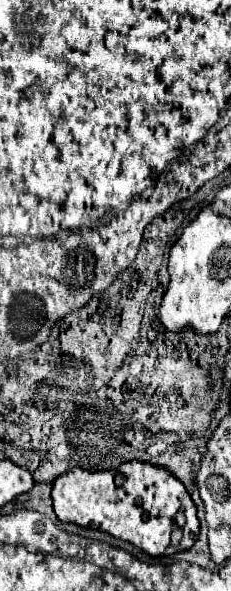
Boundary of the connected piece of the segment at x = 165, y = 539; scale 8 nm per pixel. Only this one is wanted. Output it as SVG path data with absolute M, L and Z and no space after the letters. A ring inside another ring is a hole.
M128 461L128 463L120 465L118 471L92 473L92 471L84 471L84 469L70 469L54 479L52 505L54 505L54 513L60 521L68 521L68 523L82 525L82 527L88 527L90 523L104 525L106 533L136 545L138 549L146 551L152 557L172 555L172 553L190 549L194 545L194 541L198 537L198 529L200 529L198 517L196 517L196 505L192 503L186 487L164 467L156 467L156 465L142 463L142 461ZM176 529L182 531L178 545L172 543L172 533Z

